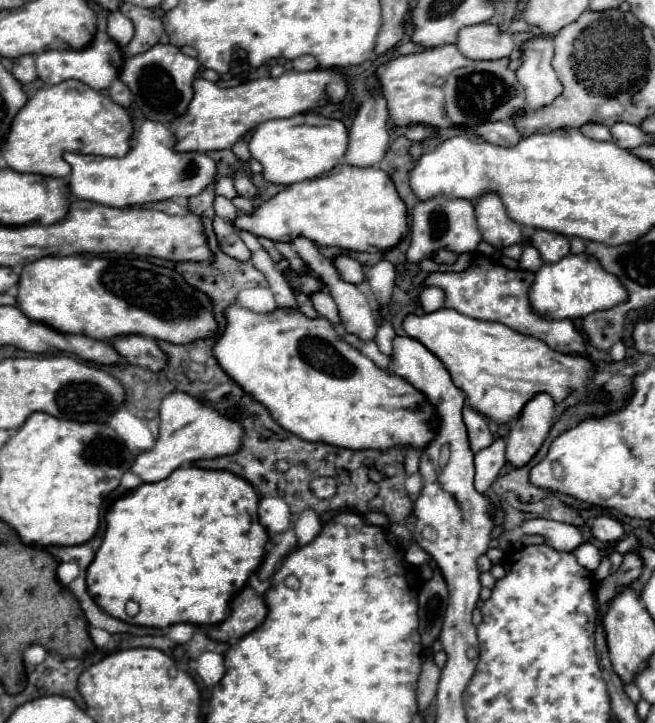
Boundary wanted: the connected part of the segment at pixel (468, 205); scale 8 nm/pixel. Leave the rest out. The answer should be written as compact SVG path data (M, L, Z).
M436 195L432 199L416 203L412 211L412 245L408 249L408 261L418 263L424 257L430 257L436 249L444 247L454 253L476 251L482 241L480 233L476 233L476 217L474 205L468 199L448 199L444 195Z

